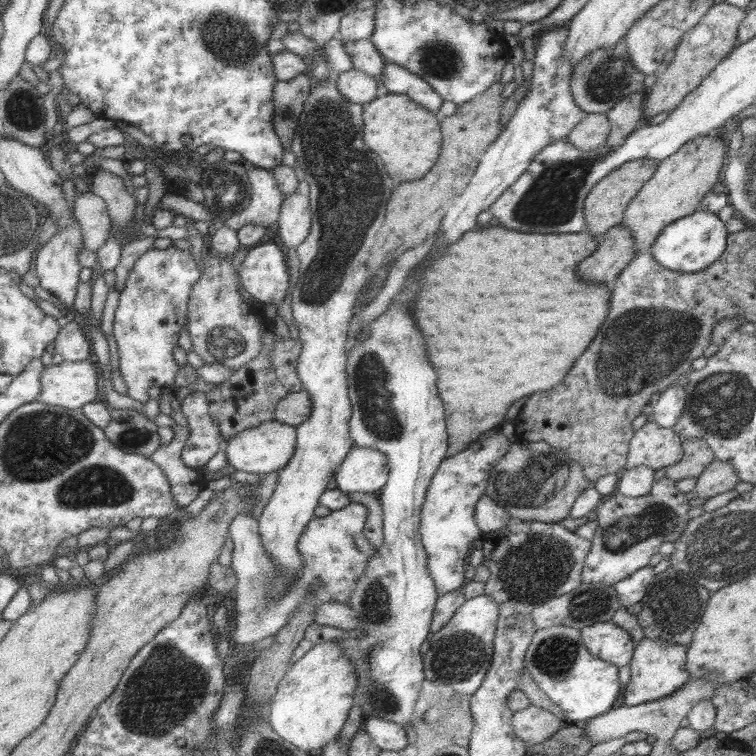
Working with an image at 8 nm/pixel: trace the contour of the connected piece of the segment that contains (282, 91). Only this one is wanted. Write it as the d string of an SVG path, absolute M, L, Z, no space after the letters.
M299 74L289 81L277 81L272 89L273 116L271 126L285 151L291 151L291 140L305 98L312 90L313 80Z

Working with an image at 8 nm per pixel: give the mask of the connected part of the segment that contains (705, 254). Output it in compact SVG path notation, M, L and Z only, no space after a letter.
M705 211L693 212L667 224L653 241L648 251L652 257L667 270L673 272L697 272L705 270L715 262L725 250L728 235L725 225L718 216Z

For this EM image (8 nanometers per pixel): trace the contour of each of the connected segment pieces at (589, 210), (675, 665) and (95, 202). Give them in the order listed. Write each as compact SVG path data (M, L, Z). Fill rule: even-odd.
M640 158L621 163L614 171L608 172L598 180L587 193L583 206L583 218L586 222L586 232L597 237L611 227L615 227L623 220L625 208L637 191L647 182L655 172L658 160Z
M641 639L635 646L628 664L630 679L625 684L623 705L637 705L665 698L679 690L690 677L686 671L686 648L682 644L661 639Z
M94 192L75 194L72 216L81 231L82 246L96 250L112 233L112 224L107 214L105 201Z

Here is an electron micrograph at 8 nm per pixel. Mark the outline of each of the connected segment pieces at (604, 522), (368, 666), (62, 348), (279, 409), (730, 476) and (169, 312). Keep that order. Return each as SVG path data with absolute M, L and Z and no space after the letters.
M667 477L659 478L652 482L650 491L643 496L631 498L615 493L601 501L593 510L593 519L596 524L592 539L590 540L590 550L581 568L581 583L603 583L615 585L619 580L627 578L633 572L647 566L653 554L657 554L657 549L661 542L675 542L681 536L683 529L690 519L687 511L690 508L684 492L679 492L675 487L676 480Z
M403 292L399 300L393 300L373 324L371 336L363 343L357 342L347 354L347 392L352 406L348 429L354 446L372 448L387 457L388 477L380 488L377 499L382 507L382 545L375 555L367 561L365 571L357 579L351 597L347 599L349 608L358 614L359 627L343 631L333 627L323 627L313 622L307 626L303 639L313 644L326 640L335 641L354 666L357 687L353 691L351 705L361 706L362 714L367 717L379 717L399 724L400 727L411 723L412 712L417 694L424 682L422 671L422 642L428 639L432 613L436 604L436 592L425 568L427 556L418 531L420 510L425 500L425 493L431 477L447 450L447 433L443 404L435 388L435 372L423 354L423 340L413 326L411 316L407 314L405 300L413 292Z
M69 321L58 330L58 335L54 338L53 353L61 355L64 361L83 361L89 357L89 346L79 325L75 321Z
M301 389L299 392L287 393L276 404L273 420L296 427L310 415L311 401L308 392Z
M714 458L698 476L693 490L697 497L708 499L733 489L739 481L735 469L729 463Z
M171 246L146 250L131 267L125 284L118 290L118 305L112 325L119 354L118 369L129 398L144 403L148 399L147 388L167 387L173 383L179 367L172 352L186 323L192 286L200 274L189 251Z

